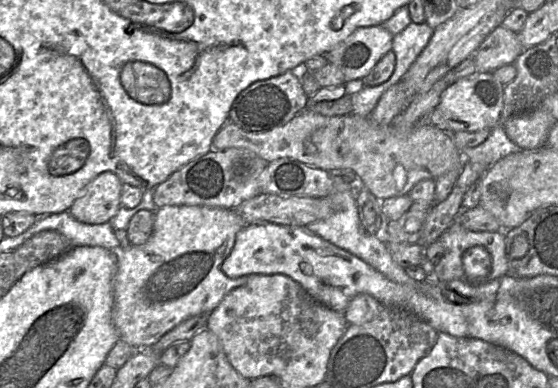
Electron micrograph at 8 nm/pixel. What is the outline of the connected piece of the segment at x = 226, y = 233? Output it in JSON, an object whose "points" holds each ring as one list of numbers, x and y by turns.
{"points":[[163,206,157,208,154,229,149,240,142,245,121,246,116,251,117,267,113,280,114,306,112,312,112,321,118,332,119,340,127,342,137,350,149,349,156,344,160,338,174,327,185,321,186,319,197,315,208,315,223,300,223,298,233,289,243,286,247,283,249,276,244,275,236,278,228,277,222,271,222,264,229,256,234,247,237,233,243,229,247,224,240,217,240,215,233,209,225,209,221,207,208,206]]}

